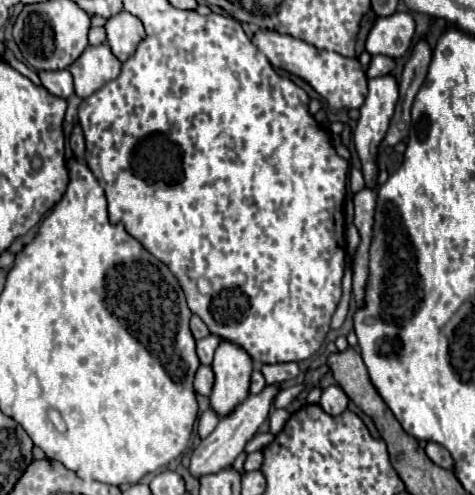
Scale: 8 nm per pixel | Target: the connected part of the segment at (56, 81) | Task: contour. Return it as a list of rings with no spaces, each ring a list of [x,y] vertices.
[[[40,71],[38,73],[40,83],[44,89],[48,89],[52,95],[68,99],[74,93],[74,85],[72,85],[72,75],[70,71]]]

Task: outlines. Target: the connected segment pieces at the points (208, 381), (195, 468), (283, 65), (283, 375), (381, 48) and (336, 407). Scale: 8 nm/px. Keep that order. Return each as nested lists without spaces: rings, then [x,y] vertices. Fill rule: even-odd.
[[[198,367],[196,377],[194,377],[194,391],[196,395],[204,395],[208,397],[212,391],[212,383],[214,383],[214,373],[210,367]]]
[[[266,385],[258,395],[248,395],[246,401],[242,401],[240,405],[236,405],[228,415],[224,415],[218,423],[218,427],[200,441],[200,445],[192,451],[192,461],[190,461],[190,471],[194,477],[200,475],[208,475],[208,473],[216,473],[228,465],[234,463],[234,459],[244,451],[244,445],[248,439],[252,439],[252,435],[258,431],[258,427],[268,419],[270,407],[274,397],[278,395],[280,387],[278,385]]]
[[[266,29],[256,31],[252,41],[268,57],[268,61],[274,67],[284,69],[284,71],[304,79],[328,103],[328,109],[332,113],[340,113],[344,109],[358,109],[364,103],[366,93],[368,93],[368,89],[366,89],[368,77],[358,59],[342,57],[340,53],[334,53],[334,51],[316,49],[292,35],[282,35],[282,33],[266,31]]]
[[[274,363],[262,365],[262,375],[266,383],[282,383],[288,379],[294,379],[298,375],[298,363]]]
[[[408,13],[376,17],[368,37],[366,51],[370,55],[402,57],[410,51],[414,37],[414,19]]]
[[[330,385],[330,387],[326,387],[324,393],[322,393],[320,407],[322,407],[328,415],[340,415],[340,413],[348,407],[348,397],[346,397],[346,393],[344,393],[338,385]]]

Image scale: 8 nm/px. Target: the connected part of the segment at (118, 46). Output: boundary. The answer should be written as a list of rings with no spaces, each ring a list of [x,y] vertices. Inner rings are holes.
[[[126,11],[108,19],[106,33],[108,33],[108,45],[120,61],[126,61],[130,55],[134,55],[138,43],[146,37],[142,21]]]

